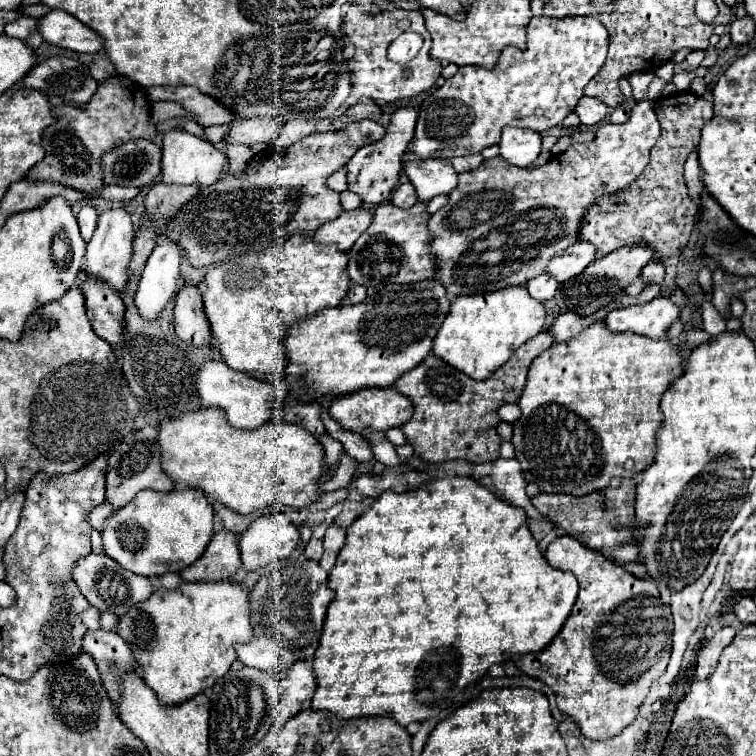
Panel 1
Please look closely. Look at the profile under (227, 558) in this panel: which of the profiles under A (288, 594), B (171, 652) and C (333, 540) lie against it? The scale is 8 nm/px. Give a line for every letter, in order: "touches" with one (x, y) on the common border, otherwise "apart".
A: apart
B: touches (210, 580)
C: apart

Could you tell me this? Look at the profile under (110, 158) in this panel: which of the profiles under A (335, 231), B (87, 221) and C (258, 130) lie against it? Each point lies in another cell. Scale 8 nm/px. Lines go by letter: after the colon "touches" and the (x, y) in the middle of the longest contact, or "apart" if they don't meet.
A: apart
B: apart
C: apart

